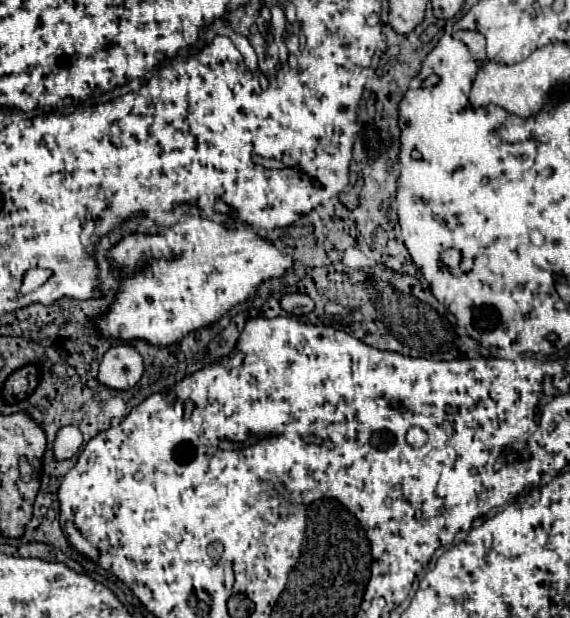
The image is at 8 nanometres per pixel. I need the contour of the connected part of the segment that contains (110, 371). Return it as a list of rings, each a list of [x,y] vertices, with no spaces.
[[[130,344],[112,346],[100,362],[100,384],[116,390],[128,390],[142,378],[142,356]]]

